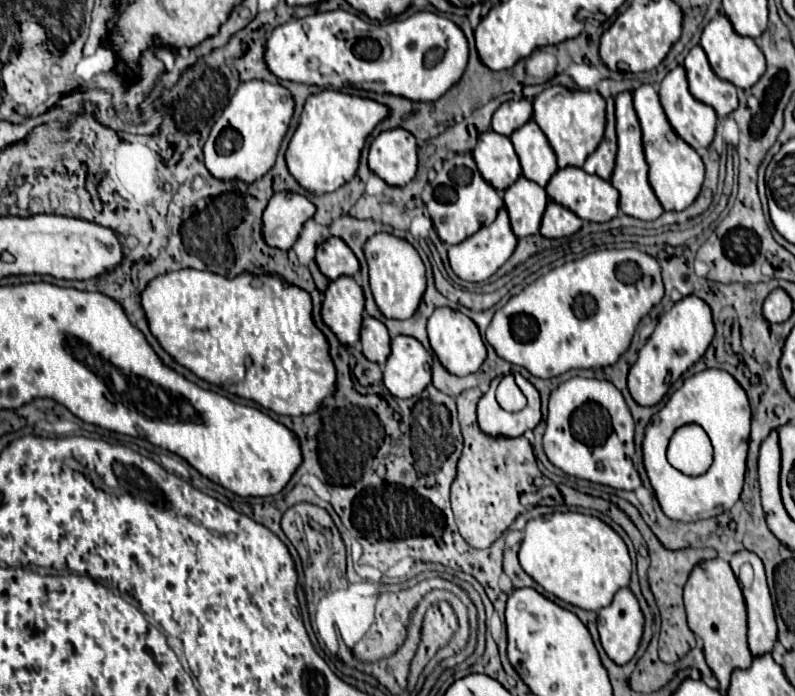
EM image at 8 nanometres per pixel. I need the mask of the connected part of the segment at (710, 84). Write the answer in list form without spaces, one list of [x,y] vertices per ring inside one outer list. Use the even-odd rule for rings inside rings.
[[[700,45],[690,49],[690,53],[684,61],[684,67],[688,73],[690,93],[698,101],[714,107],[714,111],[720,119],[724,119],[738,107],[738,89],[732,83],[720,79],[712,71],[708,57]]]

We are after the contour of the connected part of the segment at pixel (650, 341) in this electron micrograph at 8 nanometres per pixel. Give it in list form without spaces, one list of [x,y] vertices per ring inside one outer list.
[[[688,295],[674,303],[670,311],[666,311],[652,335],[646,339],[642,349],[638,351],[636,363],[628,373],[628,389],[638,405],[658,405],[666,395],[670,383],[674,383],[690,365],[694,365],[708,349],[714,337],[714,323],[708,305],[696,295]]]

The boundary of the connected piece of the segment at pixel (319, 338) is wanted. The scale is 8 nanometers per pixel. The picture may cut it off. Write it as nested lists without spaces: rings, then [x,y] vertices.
[[[190,267],[188,269],[180,269],[180,271],[170,271],[170,273],[158,275],[156,279],[150,281],[146,291],[142,293],[142,307],[146,311],[146,317],[148,317],[148,323],[150,323],[150,331],[160,341],[160,345],[180,365],[188,367],[200,379],[216,383],[216,385],[224,387],[226,391],[238,395],[238,397],[252,399],[252,401],[260,403],[262,407],[270,409],[270,411],[274,411],[278,415],[308,415],[308,413],[314,413],[316,409],[320,409],[320,405],[324,403],[326,397],[336,393],[336,367],[332,365],[330,347],[328,347],[328,341],[326,341],[324,333],[314,325],[314,319],[312,319],[312,297],[310,297],[308,291],[304,291],[304,289],[300,289],[296,285],[290,285],[284,277],[276,277],[276,273],[268,273],[264,277],[250,275],[250,273],[240,273],[240,277],[226,279],[226,277],[220,277],[216,273],[198,271],[198,269],[190,269]]]

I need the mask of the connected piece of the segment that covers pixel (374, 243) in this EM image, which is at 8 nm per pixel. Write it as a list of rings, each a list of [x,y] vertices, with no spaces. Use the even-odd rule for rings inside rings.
[[[378,233],[366,241],[364,253],[368,259],[368,267],[370,267],[370,287],[378,303],[378,309],[390,319],[412,317],[426,289],[424,263],[420,255],[416,253],[416,249],[404,239],[398,239],[388,233]]]

